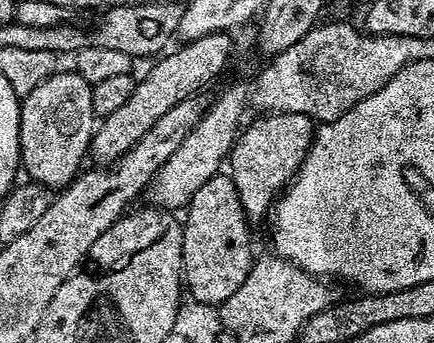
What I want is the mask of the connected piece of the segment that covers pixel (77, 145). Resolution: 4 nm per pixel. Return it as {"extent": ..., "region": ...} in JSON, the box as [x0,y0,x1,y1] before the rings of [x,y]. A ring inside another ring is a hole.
{"extent":[19,70,97,190],"region":[[[57,70],[41,86],[33,86],[27,96],[22,97],[19,106],[19,159],[24,173],[28,172],[30,179],[37,184],[44,184],[52,190],[66,188],[84,167],[83,159],[89,156],[91,137],[95,135],[97,117],[93,110],[91,86],[81,74],[74,70]]]}

